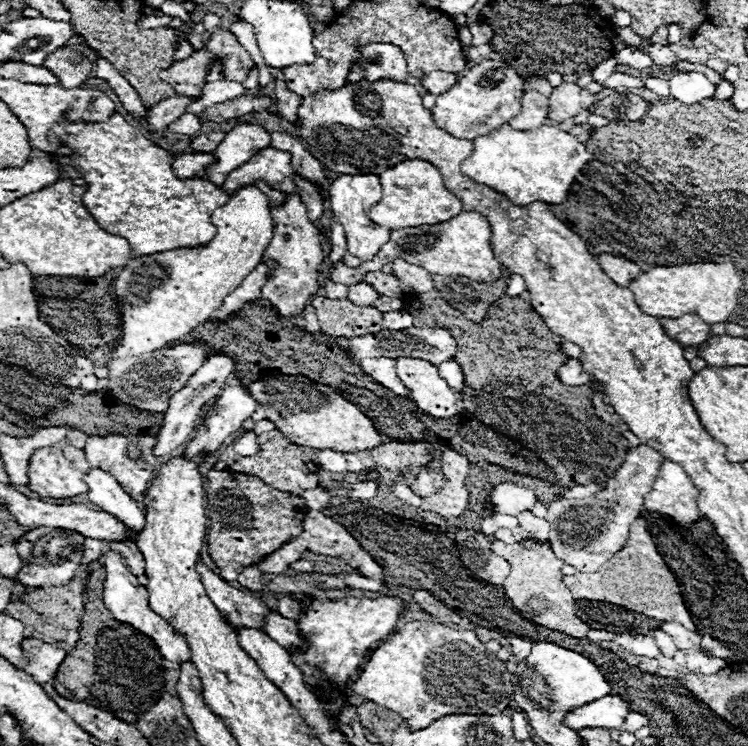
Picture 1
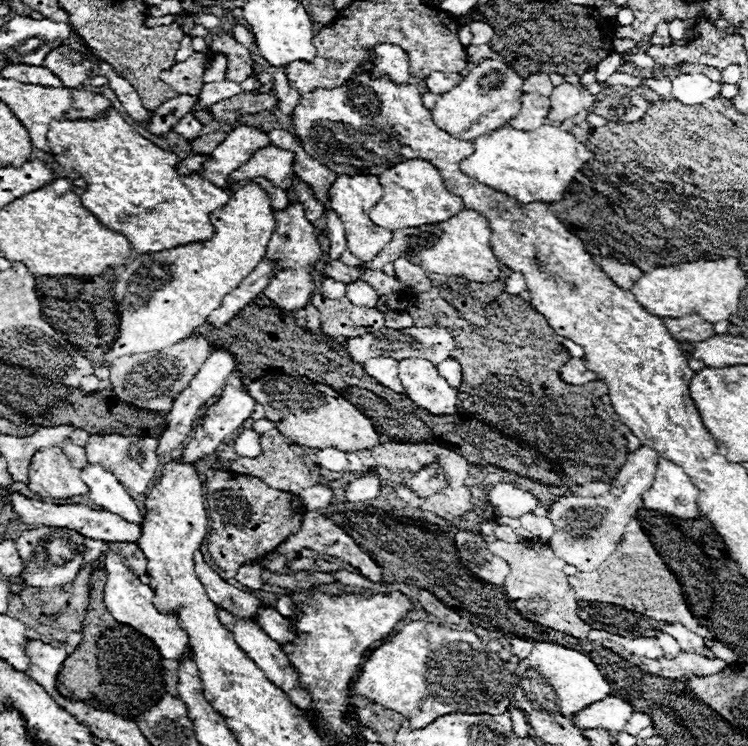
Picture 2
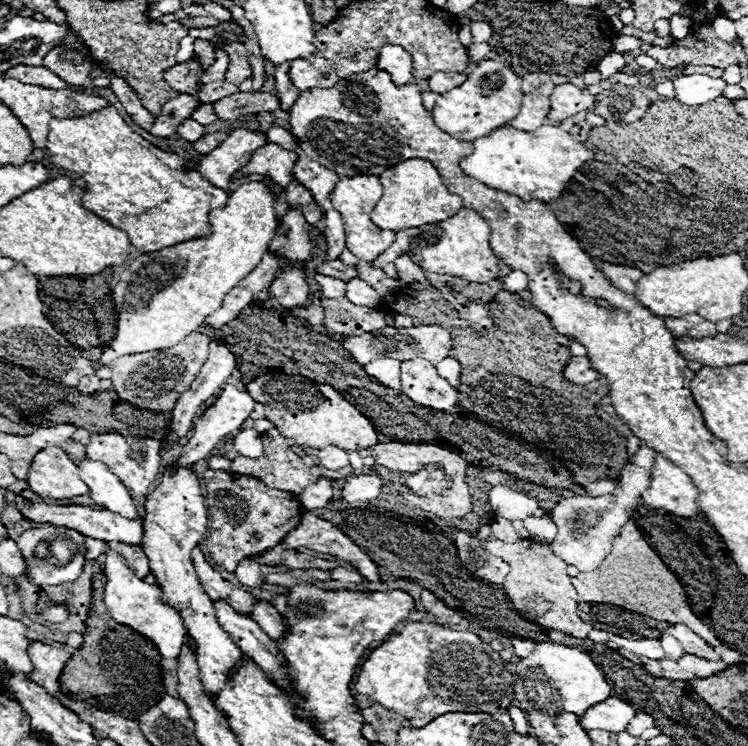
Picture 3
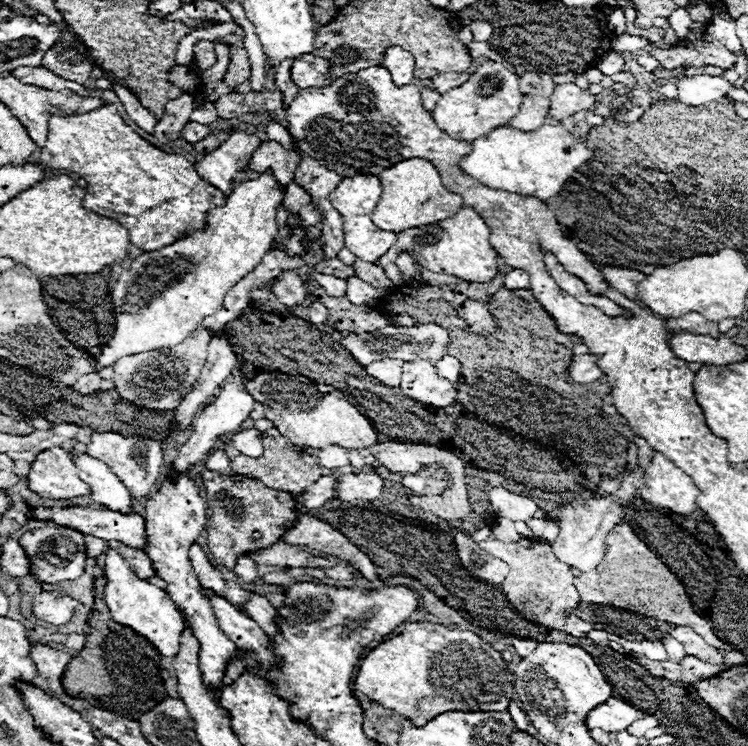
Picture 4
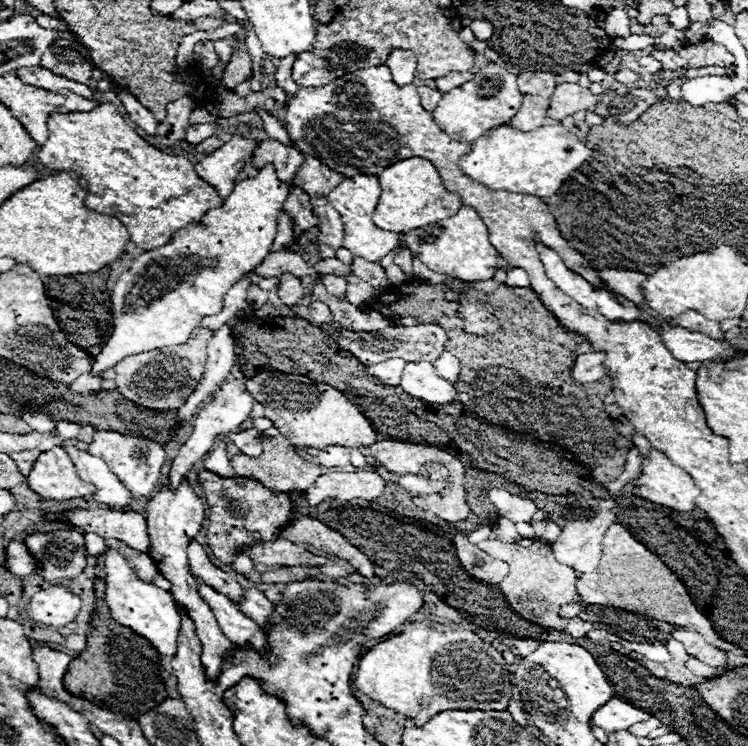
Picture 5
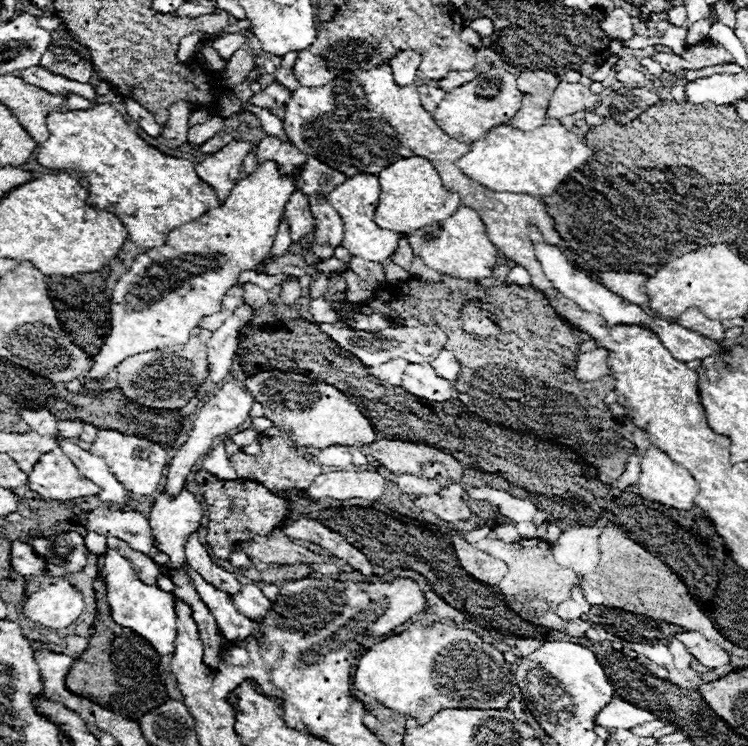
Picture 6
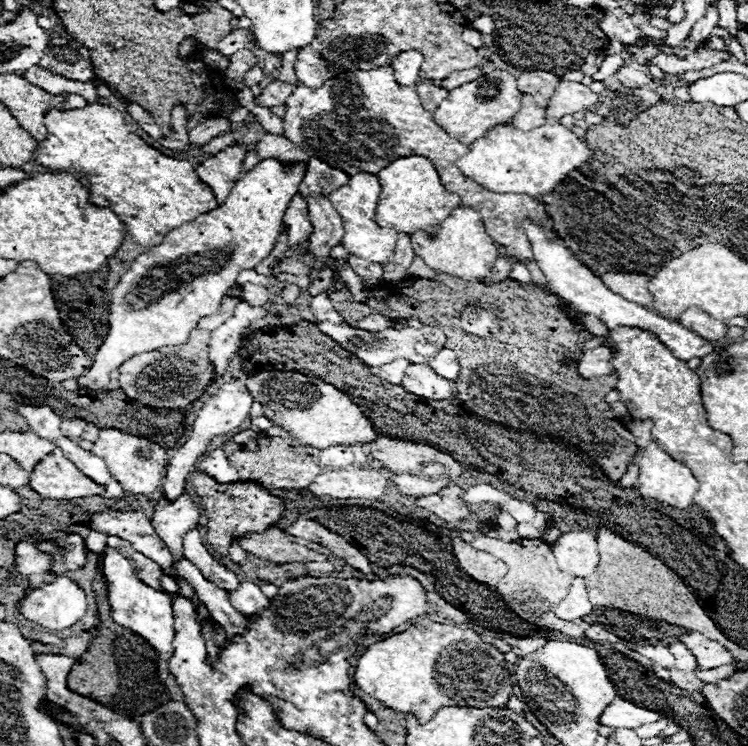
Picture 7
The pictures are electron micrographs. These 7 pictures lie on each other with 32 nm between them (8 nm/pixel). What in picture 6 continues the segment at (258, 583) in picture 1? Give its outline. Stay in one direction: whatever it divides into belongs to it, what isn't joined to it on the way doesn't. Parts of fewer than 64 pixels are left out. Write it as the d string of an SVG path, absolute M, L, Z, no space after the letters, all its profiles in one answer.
M234 548L232 556L230 556L230 562L232 562L232 566L238 568L238 570L246 570L246 568L252 566L252 560L250 560L240 548Z

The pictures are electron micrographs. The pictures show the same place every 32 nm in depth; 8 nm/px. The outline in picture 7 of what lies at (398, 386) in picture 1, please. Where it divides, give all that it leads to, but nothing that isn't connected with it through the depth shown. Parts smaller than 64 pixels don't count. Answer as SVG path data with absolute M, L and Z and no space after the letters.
M398 358L398 360L382 364L378 368L370 368L370 374L378 376L378 378L382 378L382 380L394 384L394 386L400 386L400 380L402 380L408 366L410 366L410 362L406 358Z

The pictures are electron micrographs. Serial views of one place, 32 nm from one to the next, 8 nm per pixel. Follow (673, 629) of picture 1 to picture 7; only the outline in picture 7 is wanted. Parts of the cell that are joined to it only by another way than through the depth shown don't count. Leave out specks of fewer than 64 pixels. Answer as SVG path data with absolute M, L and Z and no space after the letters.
M698 632L680 634L678 640L686 644L686 648L696 656L700 668L718 668L724 664L732 664L732 654L726 648L722 648L718 642L708 640Z

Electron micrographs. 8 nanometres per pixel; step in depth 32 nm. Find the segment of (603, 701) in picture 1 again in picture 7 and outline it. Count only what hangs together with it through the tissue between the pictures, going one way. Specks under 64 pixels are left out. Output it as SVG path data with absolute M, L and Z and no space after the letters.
M624 698L612 700L604 708L604 712L600 714L600 724L608 726L608 728L636 728L636 726L642 726L642 724L658 722L658 720L672 722L670 718L662 718L656 712L652 712L652 710L638 708L636 704L624 700Z

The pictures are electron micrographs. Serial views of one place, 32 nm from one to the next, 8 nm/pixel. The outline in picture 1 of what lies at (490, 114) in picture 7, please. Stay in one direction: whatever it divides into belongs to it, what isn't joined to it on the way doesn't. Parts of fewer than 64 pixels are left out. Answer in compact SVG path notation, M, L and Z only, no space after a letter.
M482 60L464 76L460 76L460 80L450 90L436 98L432 116L438 120L438 126L446 128L446 132L452 136L466 136L468 140L474 140L476 136L500 128L520 112L520 98L524 94L522 86L524 80L510 64L500 60Z

